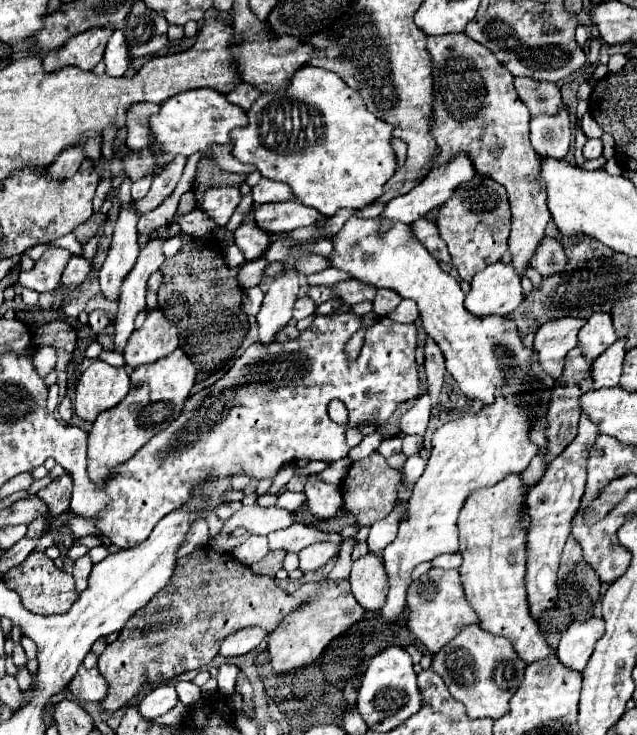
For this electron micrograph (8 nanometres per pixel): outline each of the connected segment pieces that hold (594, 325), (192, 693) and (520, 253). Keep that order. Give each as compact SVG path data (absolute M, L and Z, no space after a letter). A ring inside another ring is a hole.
M607 312L593 314L579 332L579 346L591 360L595 360L601 352L605 352L605 348L609 348L615 340L617 334L613 328L613 318Z
M177 682L175 688L177 688L177 692L179 692L179 700L181 700L185 706L191 706L193 702L197 702L197 698L201 698L199 688L195 688L193 682Z
M465 34L427 36L427 50L433 64L433 106L429 122L439 150L433 168L463 152L471 158L473 168L479 174L489 174L495 182L505 186L513 212L509 252L513 256L515 272L525 276L551 220L545 204L545 188L533 184L539 156L529 142L529 110L513 88L511 72L493 56L493 52Z

